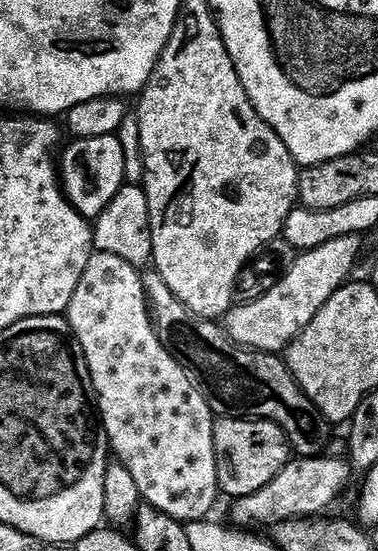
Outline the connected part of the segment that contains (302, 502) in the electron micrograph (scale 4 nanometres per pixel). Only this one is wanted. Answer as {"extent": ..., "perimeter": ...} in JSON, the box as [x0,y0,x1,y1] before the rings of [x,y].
{"extent":[230,456,353,529],"perimeter":[[[298,456],[287,463],[281,471],[256,493],[232,502],[230,522],[239,529],[274,528],[276,523],[290,519],[317,517],[329,508],[348,485],[353,468],[348,460],[322,456]]]}

